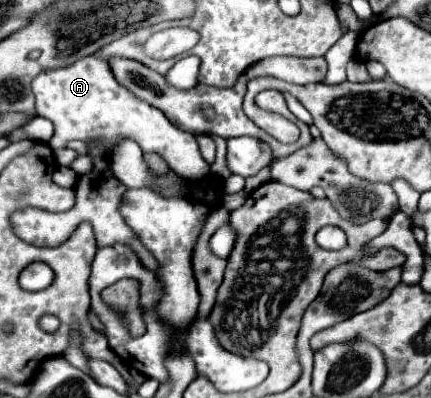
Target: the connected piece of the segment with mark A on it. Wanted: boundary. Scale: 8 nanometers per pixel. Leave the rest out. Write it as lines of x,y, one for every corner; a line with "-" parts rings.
95,55
81,57
81,61
75,61
65,69
41,71
33,79
31,89
37,103
37,115
51,119
55,125
55,135
51,137
49,145
63,147
67,141
79,139
87,145
87,155
93,159
93,169
77,177
77,183
73,187
77,203
71,209
71,213
79,221
89,221
93,225
97,247
127,243
137,251
143,265
155,271
159,267
157,259
121,217
119,205
123,201
123,193
127,191
127,187
115,177
111,169
111,157
121,139
133,139
143,149
143,153
157,153
169,165
169,169
181,175
183,179
199,181
205,179
211,171
209,163
199,153
195,135
177,129
159,109
131,95
125,87
121,87
115,81
109,63

